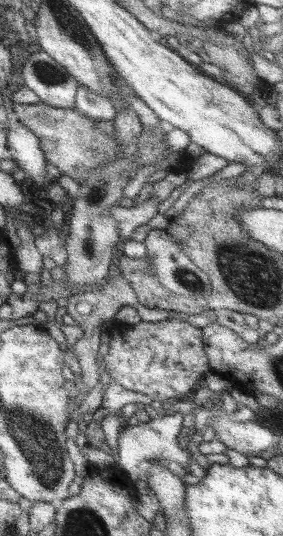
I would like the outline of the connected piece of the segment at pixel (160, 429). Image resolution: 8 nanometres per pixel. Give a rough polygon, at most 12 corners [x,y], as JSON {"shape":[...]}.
{"shape":[[153,415],[123,429],[115,467],[137,485],[145,461],[175,461],[183,415]]}

